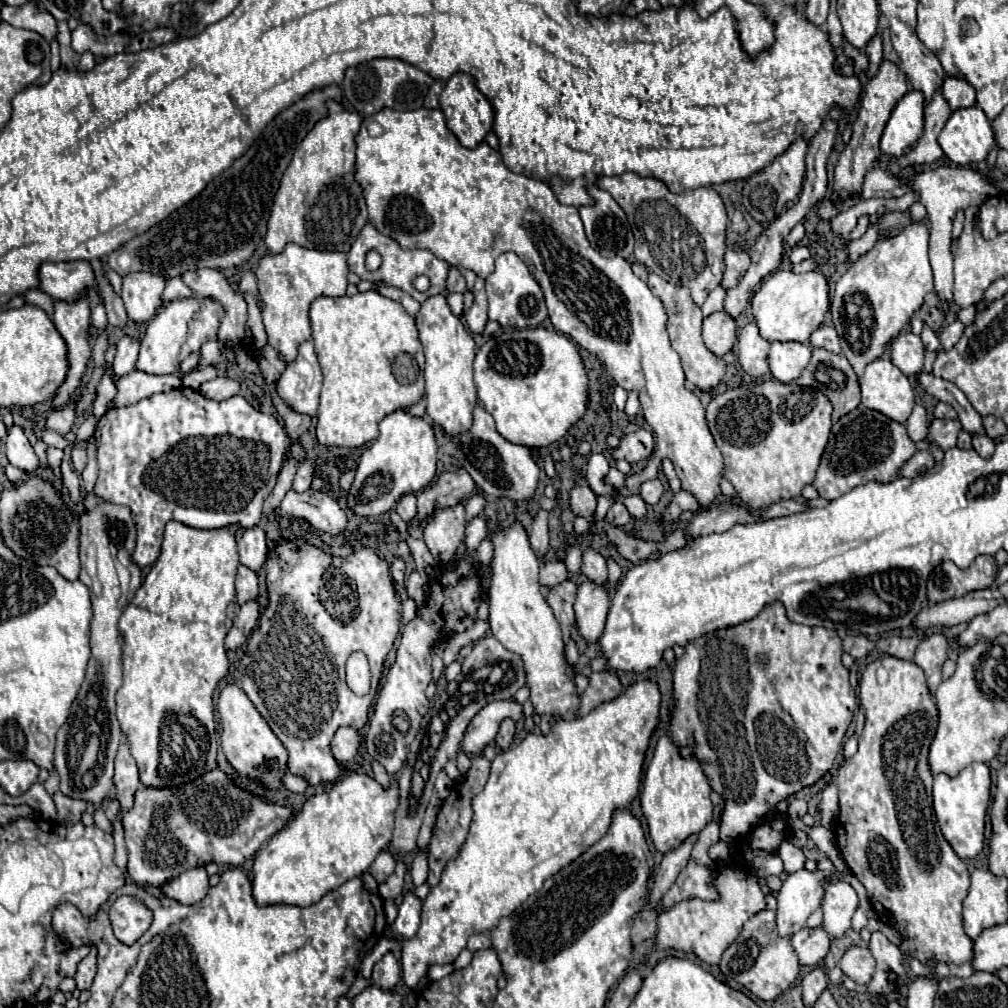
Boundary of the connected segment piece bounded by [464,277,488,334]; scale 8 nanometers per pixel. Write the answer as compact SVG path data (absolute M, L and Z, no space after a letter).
M477 277L476 284L472 288L472 294L474 294L474 304L472 308L466 312L466 324L468 328L474 332L474 334L480 334L488 322L488 316L486 316L486 310L488 310L488 302L486 302L486 292L484 292L484 280Z

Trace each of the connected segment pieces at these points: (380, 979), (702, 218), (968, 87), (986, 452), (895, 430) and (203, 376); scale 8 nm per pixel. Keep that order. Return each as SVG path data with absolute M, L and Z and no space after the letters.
M388 952L376 966L372 974L372 984L382 990L392 990L400 980L400 964L392 952Z
M598 176L596 186L610 192L618 206L626 212L628 224L636 238L634 256L672 284L686 286L698 306L722 282L724 250L726 250L726 208L712 188L696 188L680 194L668 192L660 180L634 176Z
M946 76L944 84L942 84L942 92L944 98L948 100L952 110L958 108L970 108L976 104L976 90L970 82L956 78L956 76Z
M974 436L972 444L974 444L974 450L978 452L978 456L982 456L982 458L990 458L996 448L996 442L988 436Z
M858 406L854 412L834 422L828 446L822 454L822 462L818 466L812 486L818 490L820 498L836 500L844 492L848 492L848 478L860 476L862 482L876 480L888 484L890 480L896 480L900 476L902 466L914 456L914 452L916 444L910 440L906 426L886 418L876 410Z
M206 366L206 368L194 368L190 374L186 374L182 380L184 380L184 386L188 388L194 388L198 390L202 382L208 382L216 378L216 368L214 366Z

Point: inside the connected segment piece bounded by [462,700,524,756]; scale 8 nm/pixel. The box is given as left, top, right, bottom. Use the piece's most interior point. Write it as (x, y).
(482, 730)

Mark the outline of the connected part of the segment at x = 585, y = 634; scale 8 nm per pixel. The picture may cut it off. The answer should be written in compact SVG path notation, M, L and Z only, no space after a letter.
M590 580L580 584L574 602L574 614L576 614L578 634L588 644L594 644L602 636L608 608L610 608L610 598L606 594L606 588L600 588Z

